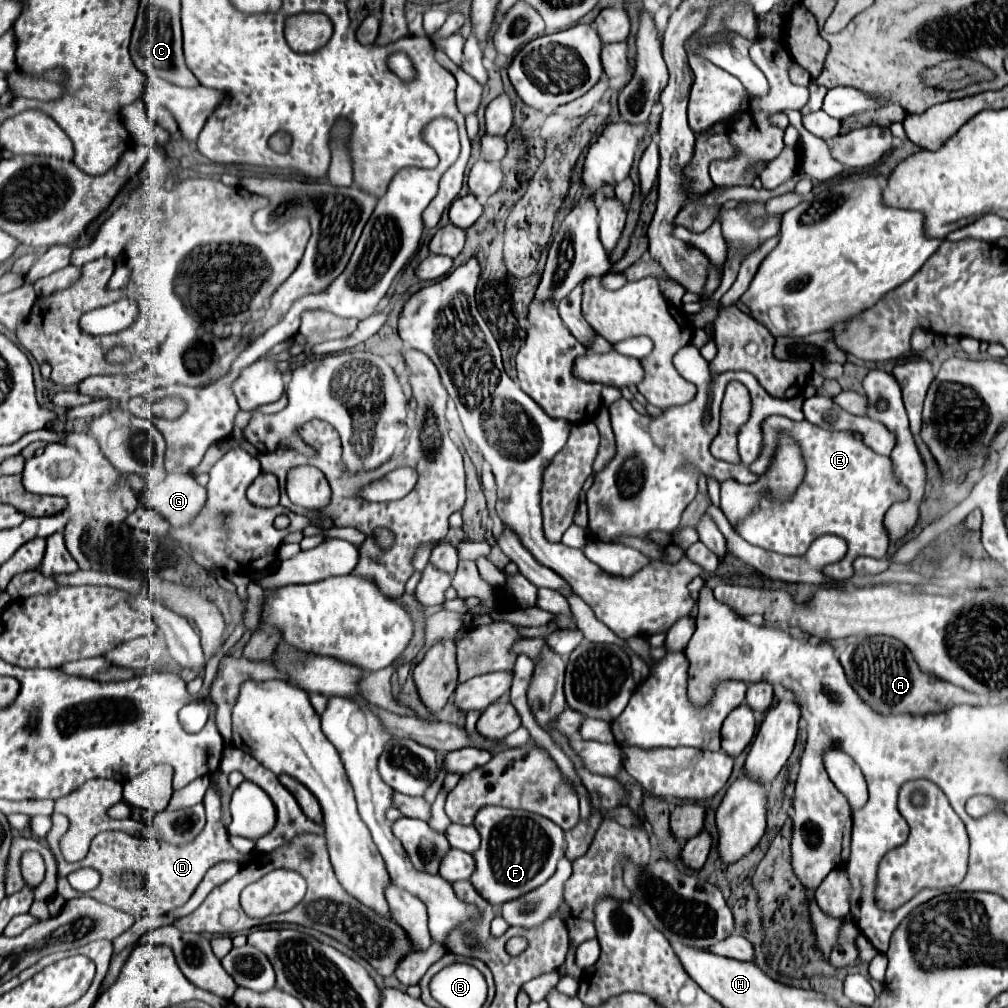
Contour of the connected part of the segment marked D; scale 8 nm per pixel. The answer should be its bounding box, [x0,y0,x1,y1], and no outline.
[47,784,249,920]

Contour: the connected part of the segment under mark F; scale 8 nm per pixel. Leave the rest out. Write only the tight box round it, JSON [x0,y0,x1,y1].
[471,806,565,898]

